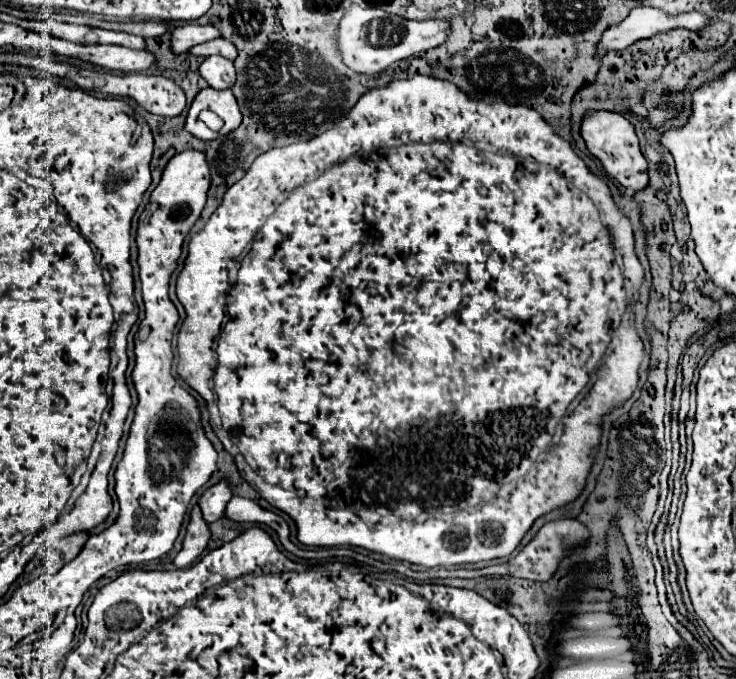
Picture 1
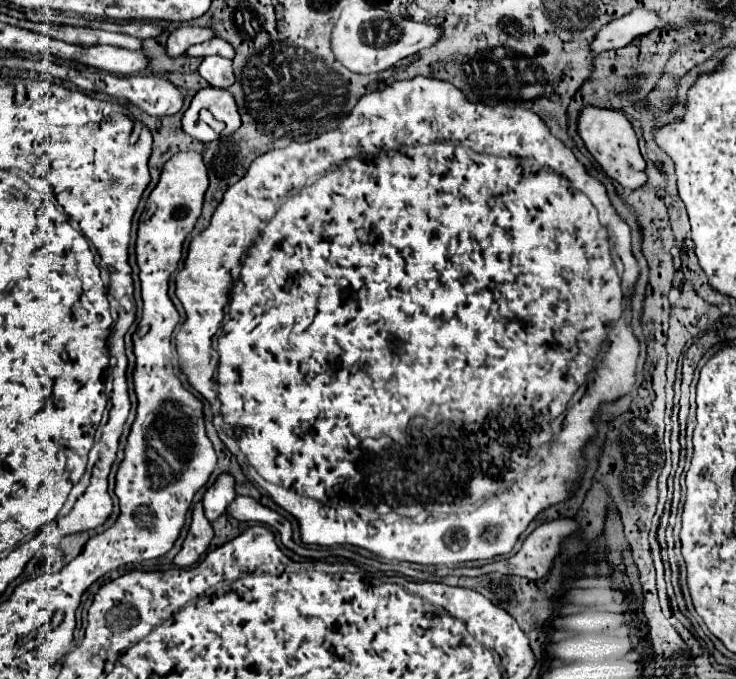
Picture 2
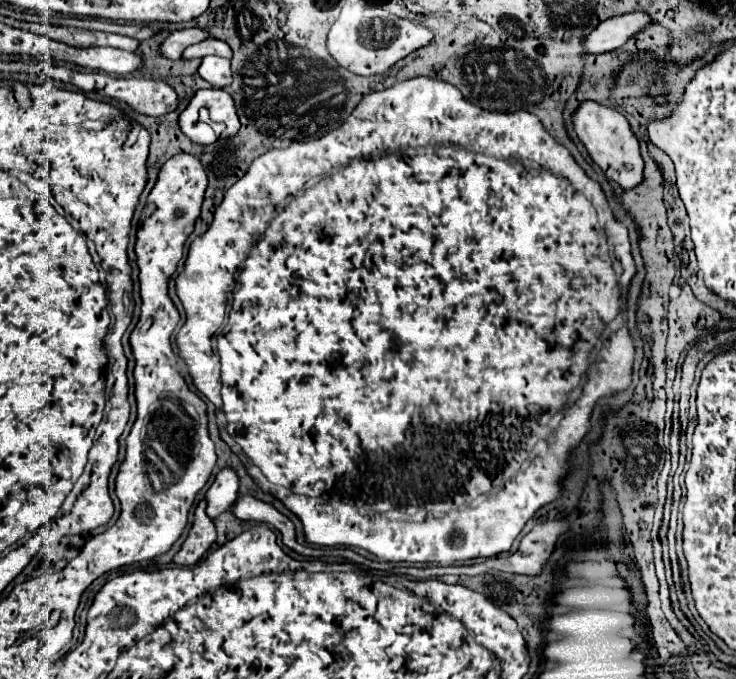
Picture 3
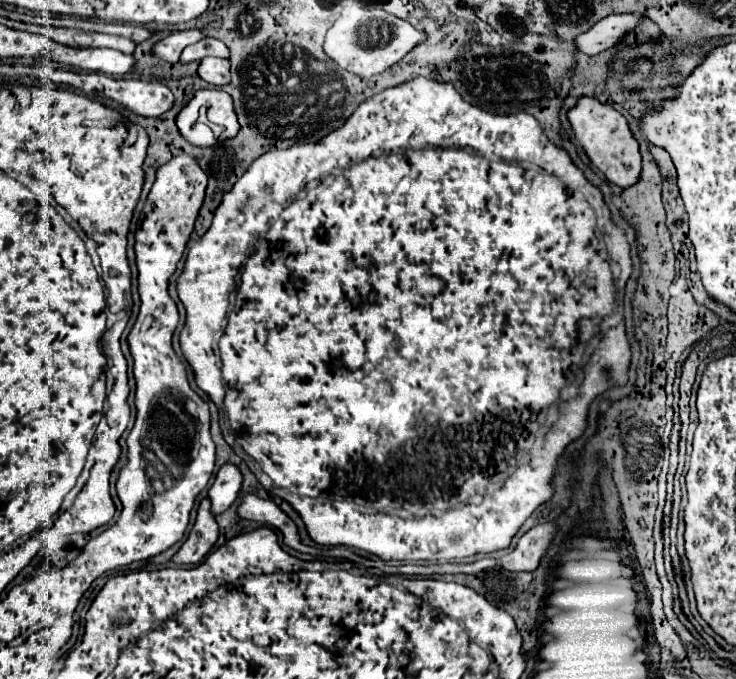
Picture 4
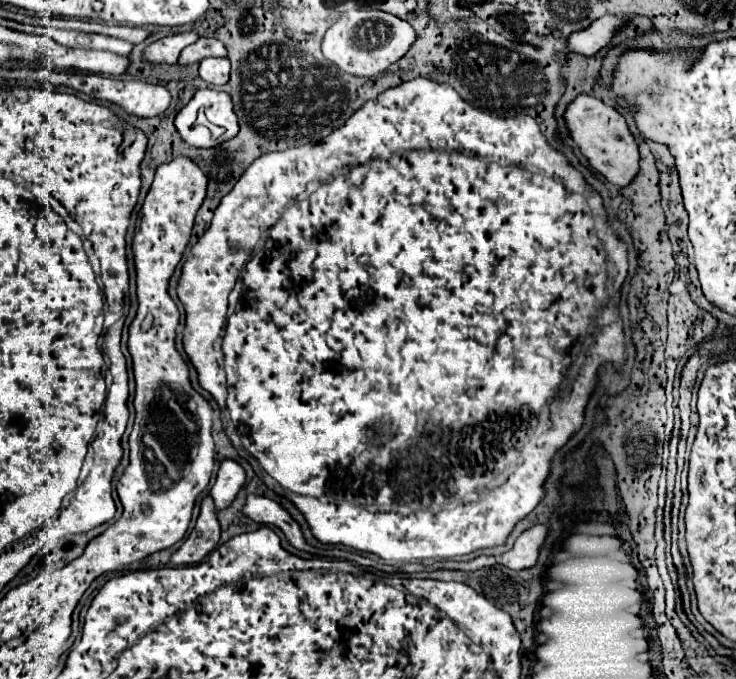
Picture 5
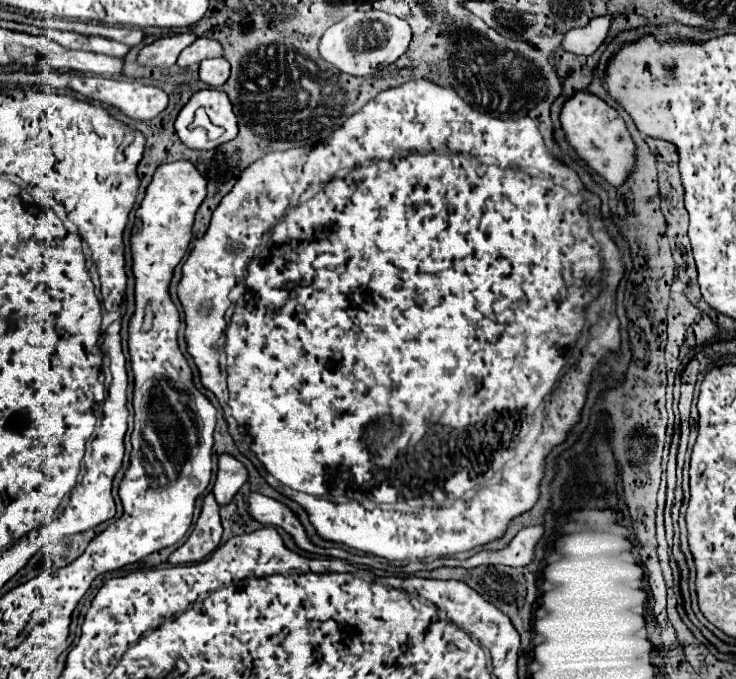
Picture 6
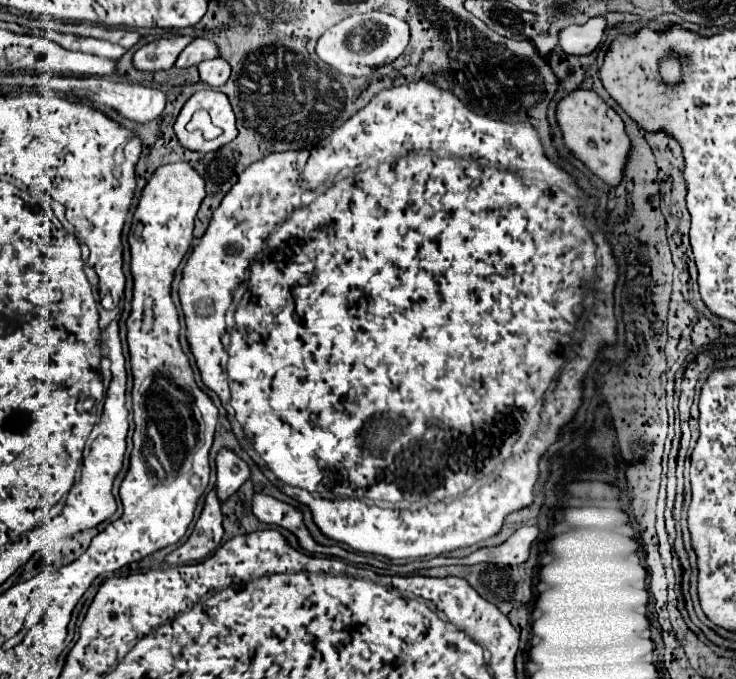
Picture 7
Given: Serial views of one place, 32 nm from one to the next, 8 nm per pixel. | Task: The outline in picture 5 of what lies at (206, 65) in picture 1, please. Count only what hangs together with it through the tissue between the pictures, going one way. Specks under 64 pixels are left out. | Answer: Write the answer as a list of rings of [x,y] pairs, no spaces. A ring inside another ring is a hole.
[[[204,58],[200,62],[200,78],[208,84],[222,86],[230,78],[230,62],[228,58]]]

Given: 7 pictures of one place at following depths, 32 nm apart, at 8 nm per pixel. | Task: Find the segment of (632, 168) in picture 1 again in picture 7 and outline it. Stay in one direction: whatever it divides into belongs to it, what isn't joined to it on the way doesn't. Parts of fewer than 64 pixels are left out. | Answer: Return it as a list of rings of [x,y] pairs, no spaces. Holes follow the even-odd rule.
[[[574,90],[564,96],[558,104],[556,118],[562,128],[564,142],[574,152],[574,156],[582,160],[606,184],[618,186],[632,150],[622,118],[592,90]]]

